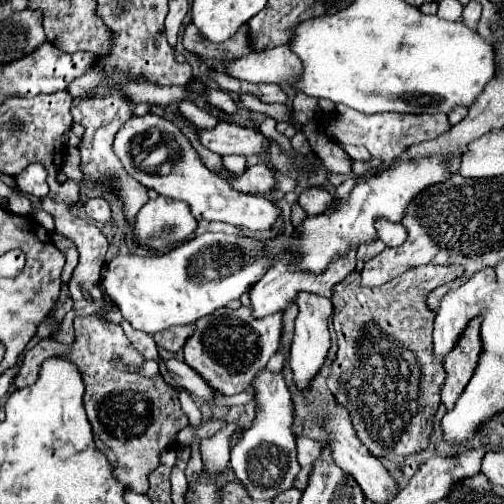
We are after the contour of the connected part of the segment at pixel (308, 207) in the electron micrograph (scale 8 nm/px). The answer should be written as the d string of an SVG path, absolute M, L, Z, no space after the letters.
M308 187L308 189L304 189L300 193L298 203L306 211L306 215L316 215L316 213L322 213L332 203L332 195L328 191L324 191L324 189Z

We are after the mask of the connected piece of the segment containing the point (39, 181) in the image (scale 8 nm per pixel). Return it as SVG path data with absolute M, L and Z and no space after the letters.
M40 163L28 165L18 177L14 177L16 187L22 193L34 195L34 197L44 197L48 193L48 183L46 183L46 169Z

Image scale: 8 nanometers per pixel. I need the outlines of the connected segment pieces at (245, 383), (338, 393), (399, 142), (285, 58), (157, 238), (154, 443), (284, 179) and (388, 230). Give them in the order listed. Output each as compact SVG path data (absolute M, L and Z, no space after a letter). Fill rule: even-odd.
M226 307L218 309L214 315L196 321L196 333L184 347L184 361L206 381L210 381L210 387L218 389L220 395L236 395L250 387L256 371L262 369L278 351L280 327L282 315L254 319L250 307L240 307L234 311Z
M422 265L406 271L402 277L382 285L382 287L362 287L358 271L346 277L340 285L334 287L332 305L334 305L334 329L338 335L338 355L328 377L328 387L334 393L336 401L350 413L356 437L370 449L376 457L386 457L390 461L402 463L410 453L422 451L428 445L432 433L432 417L440 405L440 387L444 383L444 367L432 355L432 325L436 313L426 305L430 291L444 283L452 283L462 277L464 269L460 265ZM410 357L418 363L416 369L410 365Z
M344 105L336 107L336 117L324 117L324 129L330 139L336 137L338 143L342 145L362 145L368 149L372 157L386 161L392 161L400 157L410 145L422 143L428 139L434 139L450 129L448 117L438 113L438 115L402 115L402 113L380 113L380 115L362 115L356 113Z
M288 45L266 49L260 55L248 53L236 61L228 61L222 65L226 73L238 81L282 83L282 85L290 85L290 81L302 69L300 59L288 49Z
M156 197L136 215L134 243L140 243L150 251L168 249L174 243L186 241L196 227L198 221L184 201Z
M100 315L76 317L76 341L72 345L62 345L52 339L42 339L36 347L26 351L24 365L14 381L18 389L34 385L40 373L40 367L50 357L64 357L72 361L82 379L84 379L84 409L88 421L94 431L96 447L106 455L106 459L114 465L114 477L134 491L148 491L148 475L154 467L158 467L158 455L166 447L176 447L176 435L180 429L188 427L188 417L180 409L178 391L174 393L162 375L154 375L152 379L144 379L136 373L114 369L114 359L120 359L124 365L140 365L144 359L132 347L128 337L124 335L118 323L106 321ZM116 331L116 333L114 333ZM116 335L116 337L114 337Z
M278 173L278 175L276 175L276 185L274 185L274 191L280 191L280 193L290 193L290 191L294 191L294 187L296 187L296 181L294 181L292 177L282 175L282 173Z
M382 219L376 223L376 231L380 241L384 241L388 247L398 247L406 241L406 227L402 227L400 223L390 223Z

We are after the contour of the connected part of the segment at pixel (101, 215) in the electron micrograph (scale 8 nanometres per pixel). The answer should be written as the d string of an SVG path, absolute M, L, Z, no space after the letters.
M92 197L92 199L88 199L86 203L84 203L84 211L86 211L86 215L88 217L92 217L94 221L100 221L100 223L106 223L106 221L110 221L110 205L108 205L108 201L106 199L102 199L102 197Z

